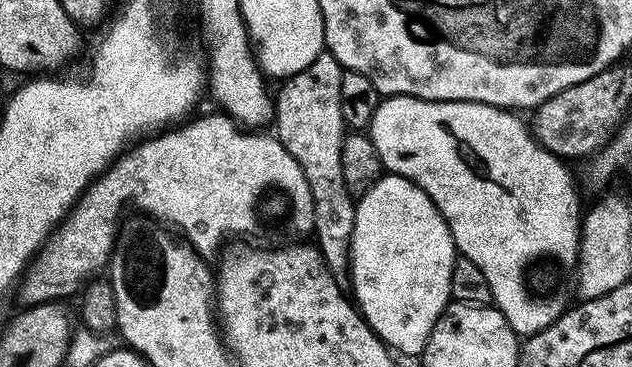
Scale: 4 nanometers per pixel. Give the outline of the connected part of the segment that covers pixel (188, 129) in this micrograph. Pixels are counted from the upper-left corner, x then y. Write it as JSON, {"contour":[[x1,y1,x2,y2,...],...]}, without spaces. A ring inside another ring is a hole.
{"contour":[[223,112,215,113,216,114,204,114,201,118,193,117,191,120,177,125,175,128,169,129,167,132,157,133,155,135,157,138,152,138,149,142,142,143,141,146,136,147,130,151,129,154,128,151,123,153,99,178,88,185,88,189,80,195,79,200,76,201,76,205,69,210,67,218,63,219,63,221,53,229,52,233,48,235,44,245,40,247,36,257,29,262,27,270,24,271,18,283,18,294,20,290,20,298,24,301,23,305,25,307,37,306,40,302,54,302,67,299,67,294,74,292,76,294,85,283,101,273,100,269,102,269,103,266,105,269,105,267,109,265,112,257,112,245,116,242,116,235,118,233,116,217,119,216,120,209,122,209,127,202,144,202,145,208,160,221,157,223,167,224,173,231,181,230,181,232,176,232,179,232,182,235,183,241,187,242,188,245,205,260,212,260,212,257,215,259,217,255,221,253,220,245,222,245,227,238,234,237,235,234,262,233,264,226,260,222,276,222,276,230,284,237,284,240,304,240,313,233,314,200,310,196,310,184,306,184,306,176,302,176,302,168,298,168,298,160,294,160,294,156,290,156,290,152,286,152,286,148,282,145,280,139,271,133,257,132,255,129,245,128,229,118,227,114]]}

